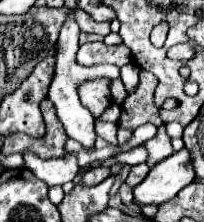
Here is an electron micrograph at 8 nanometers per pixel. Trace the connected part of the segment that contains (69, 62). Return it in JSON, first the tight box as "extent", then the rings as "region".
{"extent":[48,16,120,148],"region":[[[66,16],[64,24],[62,24],[62,30],[60,30],[60,38],[58,38],[58,54],[56,54],[56,76],[50,84],[50,92],[48,92],[48,98],[54,102],[54,108],[56,108],[56,116],[58,120],[62,122],[68,138],[80,142],[84,148],[92,148],[94,142],[96,142],[96,132],[94,132],[94,116],[82,106],[80,98],[78,98],[78,92],[76,92],[76,86],[88,78],[108,78],[114,80],[120,78],[120,68],[112,64],[102,64],[96,66],[80,66],[76,62],[76,53],[80,47],[79,45],[80,28],[74,20],[74,16]]]}

